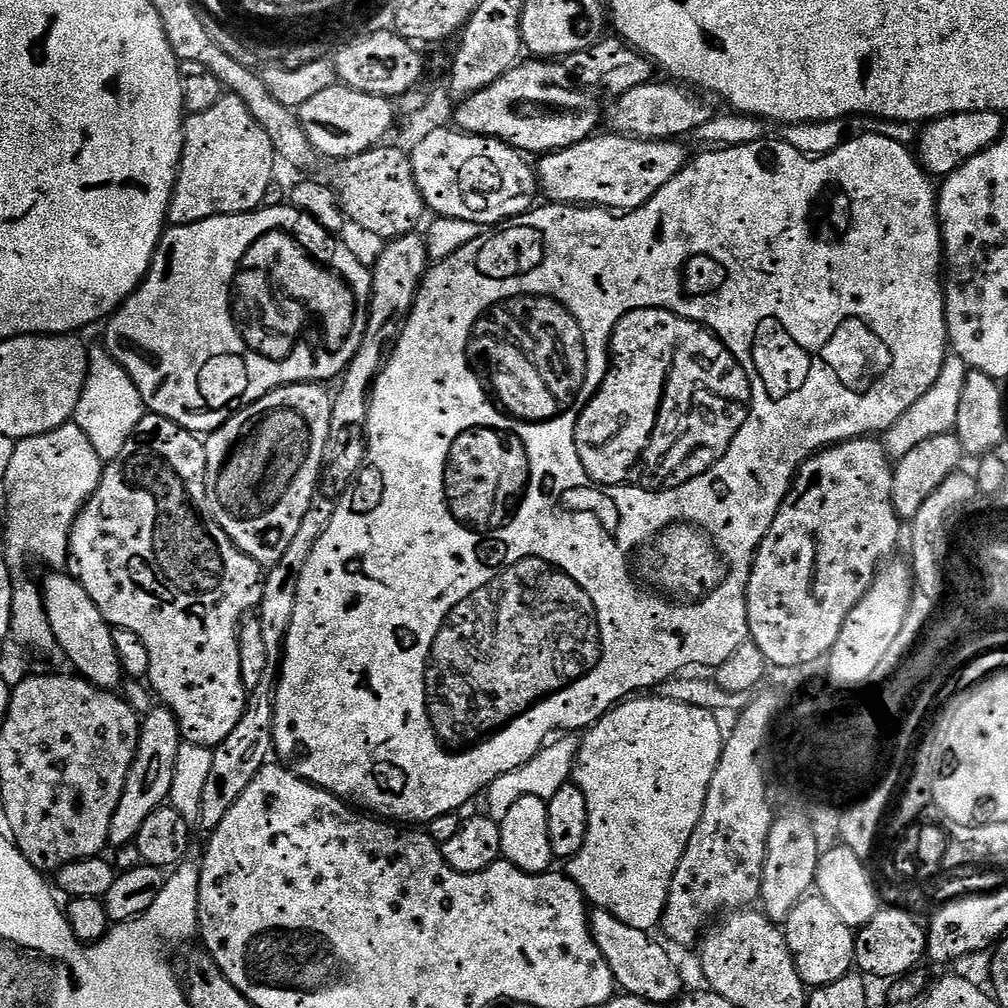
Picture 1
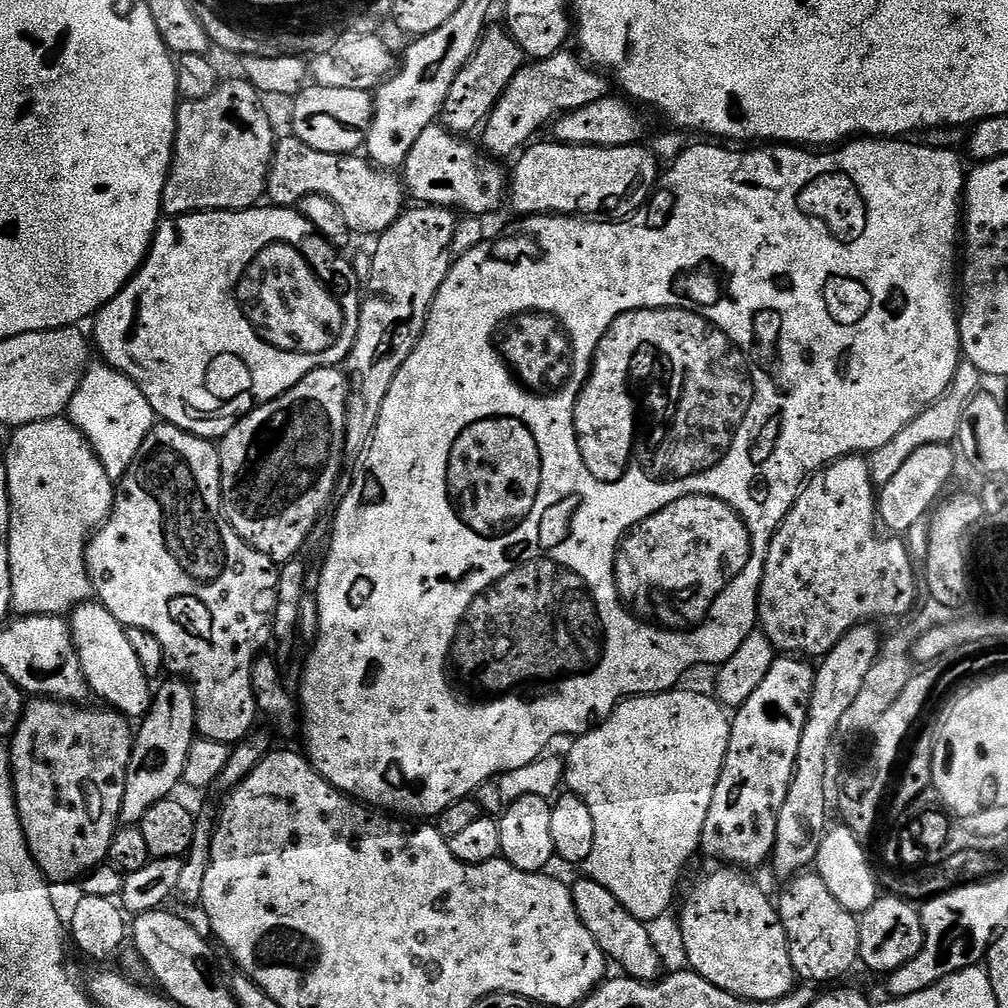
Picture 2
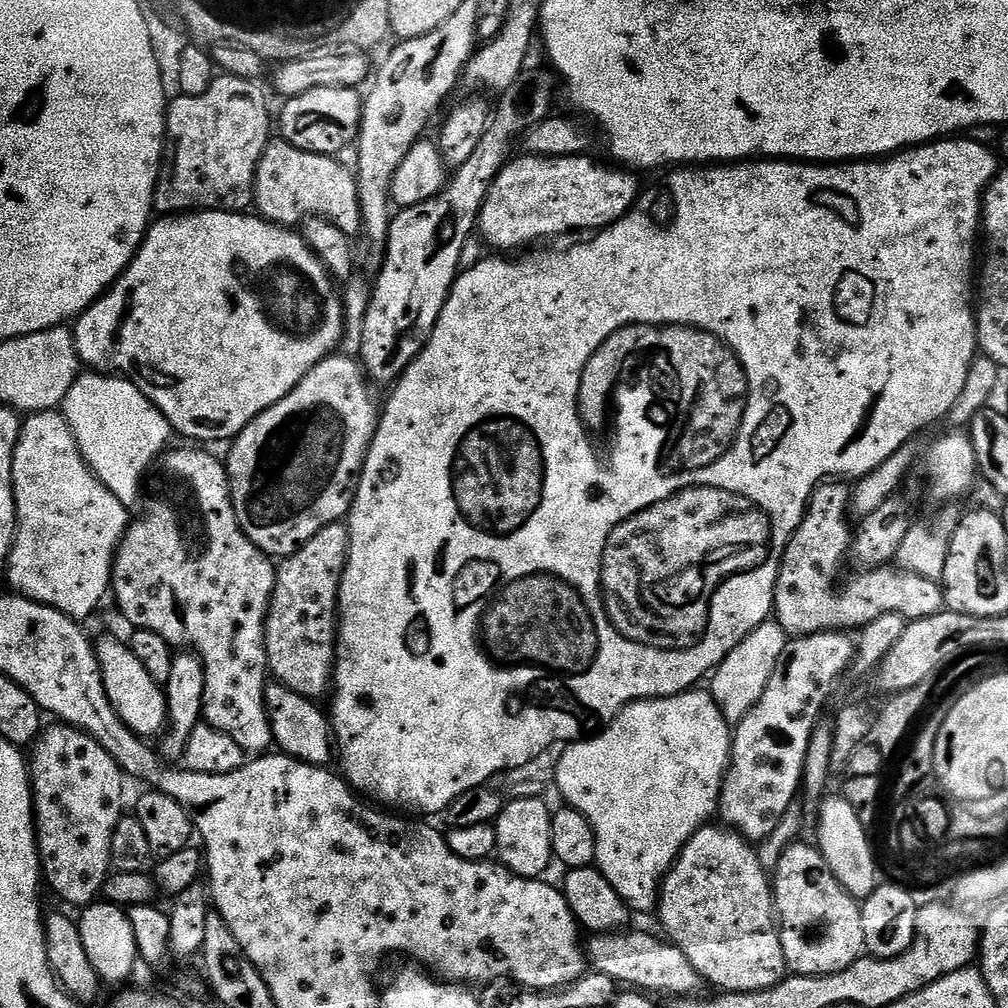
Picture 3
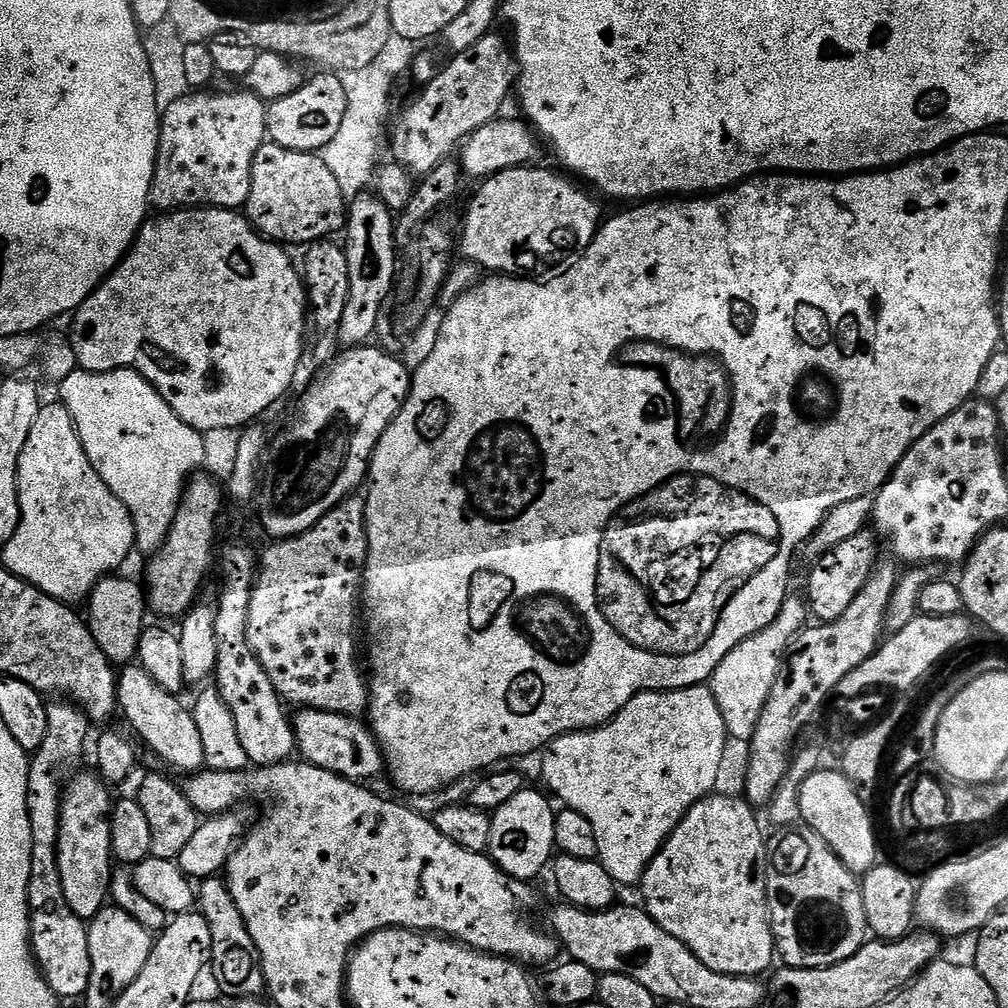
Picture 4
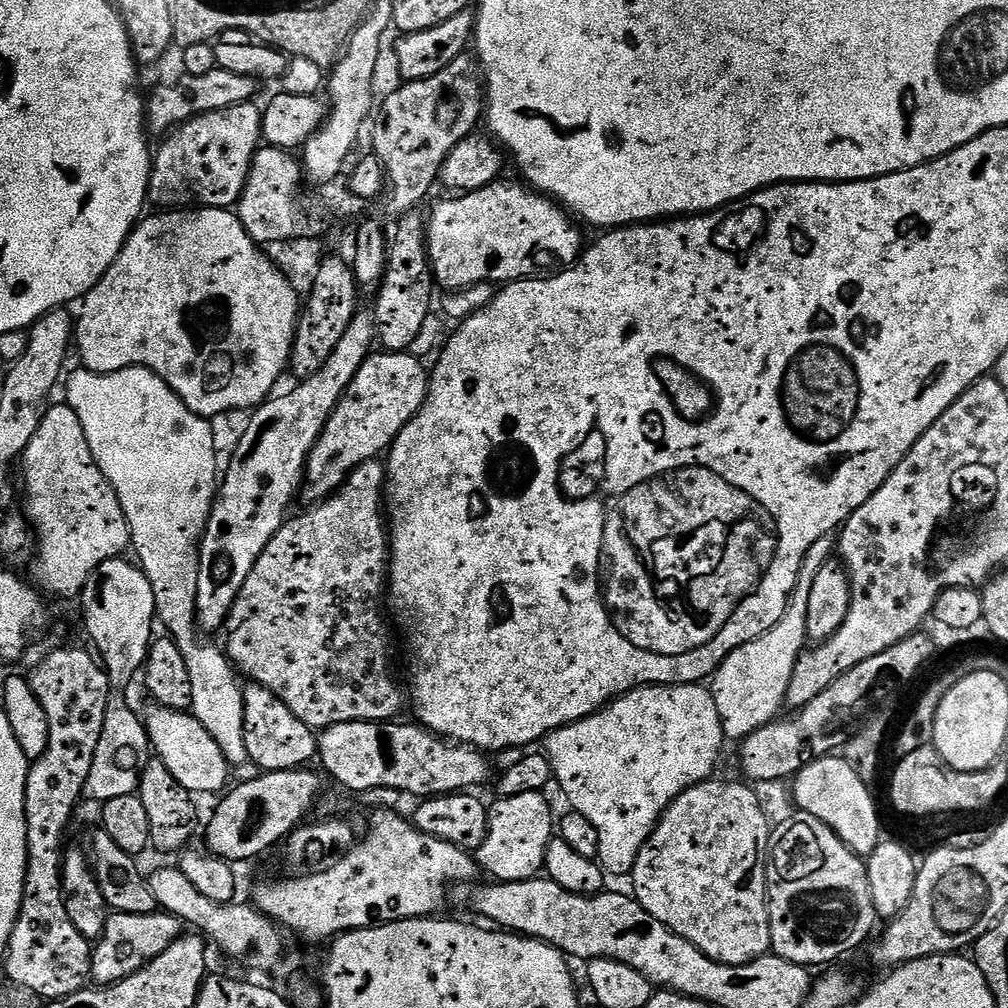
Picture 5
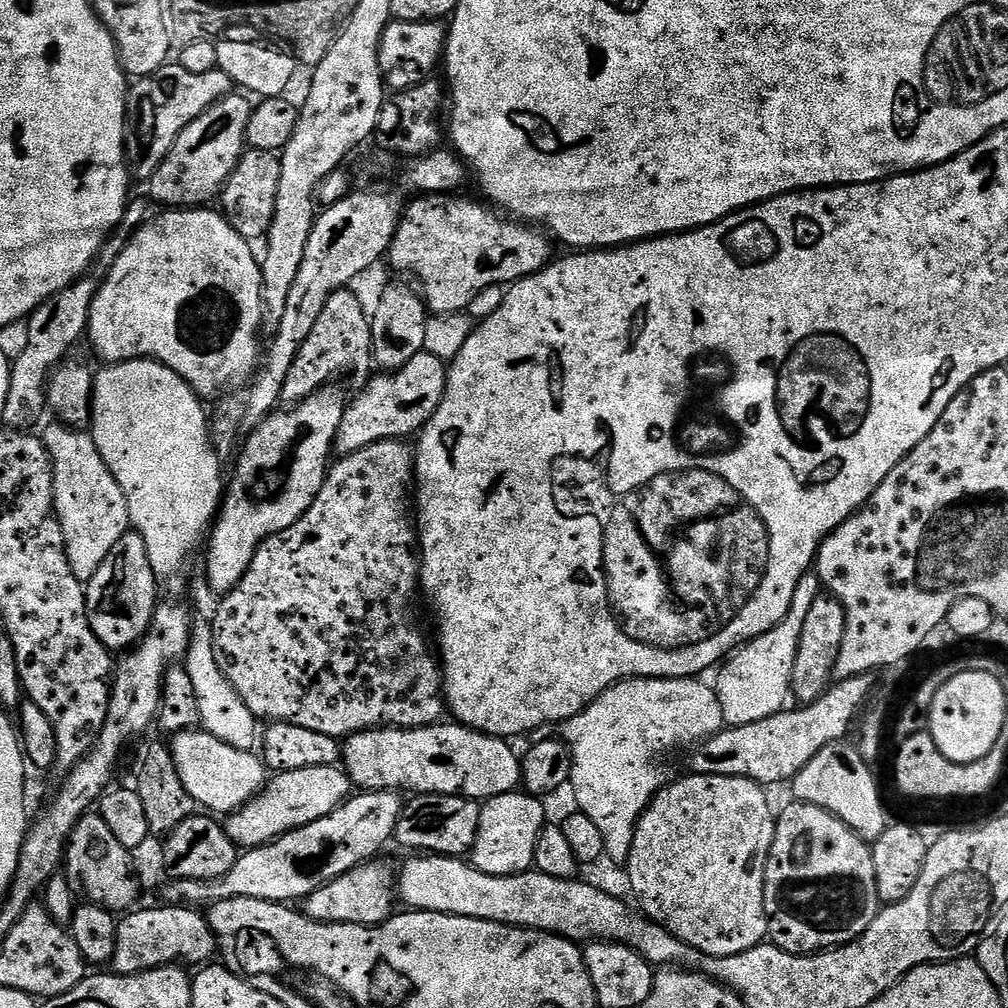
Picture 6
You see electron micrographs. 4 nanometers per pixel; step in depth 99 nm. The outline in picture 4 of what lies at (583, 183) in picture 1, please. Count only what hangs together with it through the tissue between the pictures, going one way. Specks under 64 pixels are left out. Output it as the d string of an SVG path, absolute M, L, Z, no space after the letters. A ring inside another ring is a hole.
M529 166L502 170L488 177L477 187L480 189L477 190L476 197L469 202L468 213L464 216L464 233L461 236L459 233L458 236L458 248L464 251L463 259L474 261L485 273L517 278L561 276L580 261L590 242L600 231L601 201L587 187L577 183L571 175L560 170L551 172L544 167Z

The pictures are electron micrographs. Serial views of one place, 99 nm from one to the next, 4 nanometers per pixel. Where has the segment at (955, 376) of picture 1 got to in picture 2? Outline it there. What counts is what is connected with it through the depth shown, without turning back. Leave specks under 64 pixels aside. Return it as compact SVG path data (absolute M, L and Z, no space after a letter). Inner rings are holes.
M961 359L958 370L950 386L942 394L942 398L935 400L922 414L918 414L904 426L898 434L894 434L890 443L882 446L877 452L871 453L868 465L872 471L873 484L883 486L886 482L890 482L890 478L894 478L894 474L906 463L906 458L914 454L914 450L931 444L952 444L960 435L960 423L962 414L966 414L966 406L981 391L980 380L982 381L982 374L978 366L974 366L974 362Z

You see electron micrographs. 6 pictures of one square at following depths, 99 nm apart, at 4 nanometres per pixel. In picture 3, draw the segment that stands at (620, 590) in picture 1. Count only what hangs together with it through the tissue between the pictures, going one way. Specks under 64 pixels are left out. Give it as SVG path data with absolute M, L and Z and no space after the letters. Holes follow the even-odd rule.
M941 138L941 139L939 139L939 140L937 140L937 141L935 141L935 142L929 142L929 143L926 143L926 144L921 144L921 145L919 145L919 146L913 146L913 147L911 147L911 148L909 148L909 149L907 149L907 150L901 150L901 151L899 151L899 152L897 152L897 153L895 153L895 154L893 154L893 155L891 155L891 156L889 156L889 157L887 157L887 158L873 158L873 159L870 159L870 160L858 160L858 161L855 161L855 162L837 162L837 163L835 163L835 164L818 164L818 163L815 163L815 162L793 162L793 161L790 161L790 160L782 160L782 159L779 159L779 158L753 158L753 159L751 159L751 160L749 160L749 161L747 161L747 162L728 162L728 163L725 163L725 164L724 164L724 165L723 165L723 166L680 166L680 167L677 167L677 168L676 168L676 169L675 169L675 170L672 170L672 171L669 171L669 172L668 172L668 173L667 173L667 175L665 175L665 176L668 176L668 175L669 175L669 176L668 176L668 177L666 177L666 178L665 178L665 180L664 180L664 185L662 185L662 186L661 186L661 188L660 188L660 189L658 189L658 190L657 190L657 192L648 192L648 191L645 191L645 192L644 192L644 193L643 193L643 195L641 195L641 196L640 196L640 197L639 197L639 199L637 199L637 201L636 201L636 203L635 203L635 205L634 205L634 207L633 207L633 209L632 209L632 211L630 211L630 212L627 212L627 214L625 214L625 215L624 215L624 216L623 216L623 217L622 217L622 219L620 219L620 220L618 220L618 221L616 221L616 223L614 223L614 224L610 224L610 225L608 225L608 227L607 227L607 228L605 228L605 229L603 229L603 230L600 230L600 231L597 231L597 232L596 232L596 233L595 233L595 235L593 235L593 236L596 236L596 237L594 237L594 238L593 238L593 240L588 240L588 241L586 241L586 242L585 242L585 244L576 244L576 245L574 245L574 246L573 246L573 248L572 248L572 249L570 249L570 250L569 250L569 252L540 252L540 253L538 253L538 254L537 254L537 256L524 256L524 257L522 257L522 258L521 258L521 260L512 260L512 259L516 259L516 258L505 258L505 257L504 257L504 256L503 256L503 255L500 255L500 254L492 254L492 255L489 255L489 256L488 256L488 257L487 257L487 258L485 258L485 259L482 259L482 260L480 260L480 261L479 261L479 262L478 262L478 266L474 266L474 267L473 267L473 268L465 268L465 269L463 269L463 271L461 271L461 272L460 272L460 273L459 273L459 275L457 275L457 277L456 277L456 280L455 280L455 281L454 281L454 283L452 283L452 289L451 289L451 290L450 290L450 294L449 294L449 295L448 295L448 297L447 297L447 298L446 298L446 302L445 302L445 303L444 303L444 305L443 305L443 306L442 306L442 314L438 314L438 322L437 322L437 323L436 323L436 324L435 324L435 325L434 325L434 326L433 326L433 327L432 327L432 334L431 334L431 336L429 336L429 337L428 337L428 339L427 339L427 340L425 340L425 341L424 341L424 343L423 343L423 345L422 345L422 347L421 347L421 350L420 350L420 353L419 353L419 354L418 354L418 355L417 355L417 356L416 356L416 357L415 357L415 358L413 358L413 359L412 359L412 361L411 361L411 362L410 362L410 366L409 366L409 367L408 367L408 368L407 368L407 369L406 369L406 371L404 371L404 372L403 372L403 373L402 373L402 374L401 374L401 375L400 375L400 378L399 378L399 380L397 380L397 381L396 381L396 383L395 383L395 385L394 385L394 387L393 387L393 388L392 388L392 389L391 389L391 392L392 392L392 391L393 391L393 392L392 392L392 397L390 397L390 398L389 398L389 400L388 400L388 405L386 405L386 406L385 406L385 405L383 405L383 408L382 408L382 411L381 411L381 413L380 413L380 425L379 425L379 426L377 426L377 428L376 428L376 433L375 433L375 434L374 434L374 438L373 438L373 439L372 439L372 444L371 444L371 446L370 446L370 447L368 447L368 457L366 457L366 458L365 458L365 459L364 459L364 469L363 469L363 470L361 470L361 471L360 471L360 485L359 485L359 486L358 486L358 490L357 490L357 491L356 491L356 497L355 497L355 498L354 498L354 502L353 502L353 503L352 503L352 508L351 508L351 509L350 509L350 511L348 511L348 515L347 515L347 517L346 517L346 523L347 523L347 526L348 526L348 557L347 557L347 558L346 558L346 562L345 562L345 563L344 563L344 573L343 573L343 574L342 574L342 578L341 578L341 579L340 579L340 606L339 606L339 609L338 609L338 631L337 631L337 634L336 634L336 667L335 667L335 669L334 669L334 687L333 687L333 688L332 688L332 689L331 689L331 692L330 692L330 701L331 701L331 700L332 700L332 712L331 712L331 708L330 708L330 723L331 723L331 725L332 725L332 735L333 735L333 737L334 737L334 744L335 744L335 747L336 747L336 748L337 748L337 749L338 749L338 760L339 760L339 756L340 756L340 764L341 764L341 766L342 766L342 767L344 767L344 769L342 769L342 775L343 775L343 777L344 777L344 779L345 779L345 780L347 780L347 781L348 781L348 783L349 783L349 784L351 784L351 785L352 785L352 787L353 787L353 789L355 789L355 791L356 791L356 792L357 792L357 793L360 793L360 794L363 794L363 795L364 795L364 796L365 796L365 797L368 797L368 796L373 796L373 798L372 798L372 797L368 797L368 798L371 798L371 799L372 799L372 800L373 800L373 801L376 801L376 800L381 800L381 802L380 802L380 801L376 801L376 802L379 802L379 803L380 803L380 804L381 804L381 805L384 805L384 806L391 806L391 807L392 807L392 808L393 808L393 809L396 809L396 810L404 810L404 809L400 809L400 808L409 808L409 810L410 810L410 811L412 811L412 812L409 812L409 813L412 813L412 814L420 814L420 813L416 813L416 812L436 812L436 814L442 814L442 813L443 813L443 812L444 812L444 811L446 811L446 809L447 809L447 808L448 808L448 807L449 807L449 806L450 806L450 802L454 802L454 798L458 798L458 794L466 794L466 790L474 790L474 789L475 789L475 788L482 788L482 787L485 787L485 785L487 785L487 784L488 784L488 783L489 783L489 781L491 781L491 780L488 780L488 779L490 779L490 778L491 778L491 776L496 776L496 775L498 775L498 774L499 774L499 772L508 772L508 771L510 771L510 770L511 770L511 768L524 768L524 767L526 767L526 766L527 766L527 764L532 764L532 763L534 763L534 762L535 762L535 760L536 760L536 759L538 759L538 758L539 758L539 756L540 756L540 755L542 755L542 754L543 754L543 752L544 752L544 751L546 751L546 750L547 750L547 748L552 748L552 747L554 747L554 746L555 746L555 744L560 744L560 745L559 745L559 746L564 746L564 745L567 745L567 744L568 744L568 743L569 743L569 742L575 742L575 741L577 741L577 740L579 740L579 739L581 739L581 737L583 737L583 736L584 736L584 735L585 735L585 734L592 734L592 733L595 733L595 732L596 732L596 731L597 731L597 729L599 729L599 728L600 728L600 727L601 727L601 726L607 726L607 725L609 725L609 724L611 724L611 723L612 723L612 719L613 719L613 718L615 718L615 717L616 717L616 716L617 716L617 715L618 715L618 713L619 713L619 712L621 712L621 711L622 711L622 709L623 709L623 708L625 708L625 706L627 706L627 705L628 705L628 704L633 704L633 703L634 703L634 701L636 701L636 700L657 700L657 699L658 699L658 698L662 698L662 697L663 697L663 696L676 696L676 695L677 695L677 694L679 694L679 693L680 693L680 692L686 692L686 691L689 691L689 690L692 690L692 689L695 689L695 688L696 688L696 687L697 687L697 685L699 685L699 684L696 684L696 683L698 683L698 682L699 682L699 680L700 680L700 679L702 679L702 678L703 678L703 676L704 676L704 675L705 675L705 676L704 676L704 679L705 679L705 677L707 677L707 676L708 676L708 675L709 675L709 674L711 674L711 673L713 673L713 672L715 672L715 671L716 671L716 668L717 668L717 666L719 666L719 665L720 665L720 663L722 663L722 662L723 662L723 660L724 660L724 659L725 659L725 658L726 658L726 653L725 653L725 652L724 652L724 648L720 648L720 644L724 644L724 628L728 628L728 620L736 620L736 612L740 612L740 608L744 608L744 604L740 604L740 600L736 600L736 596L728 596L728 580L723 580L723 581L722 581L722 583L720 583L720 584L719 584L719 585L718 585L718 587L716 587L716 593L715 593L715 594L714 594L714 595L712 595L712 605L711 605L711 606L710 606L710 610L709 610L709 611L708 611L708 618L709 618L709 624L708 624L708 625L707 625L707 626L706 626L706 630L705 630L705 632L704 632L704 634L703 634L703 636L702 636L702 637L701 637L701 638L700 638L700 639L699 639L699 640L697 640L697 641L696 641L696 644L695 644L695 645L694 645L694 646L690 646L690 647L689 647L689 648L651 648L651 646L649 646L649 645L648 645L648 644L640 644L640 643L638 643L638 642L637 642L637 640L628 640L628 639L627 639L627 638L625 638L625 637L624 637L624 636L623 636L623 635L622 635L622 634L621 634L621 633L620 633L620 632L619 632L619 631L618 631L618 630L617 630L617 628L615 628L615 627L614 627L614 625L612 625L612 620L611 620L611 618L610 618L610 617L609 617L609 616L608 616L608 609L607 609L607 607L606 607L606 600L605 600L605 597L604 597L604 596L603 596L603 595L602 595L602 585L601 585L601 582L600 582L600 567L601 567L601 566L602 566L602 554L603 554L603 553L604 553L604 547L605 547L605 546L606 546L606 538L610 538L610 534L611 534L611 533L612 533L612 532L613 532L613 530L615 530L615 528L617 528L617 526L618 526L618 525L620 525L620 524L621 524L621 522L622 522L622 521L623 521L623 520L629 520L629 518L631 518L631 516L633 516L633 515L634 515L634 514L638 514L638 513L639 513L639 512L641 512L641 511L642 511L642 510L646 510L646 509L647 509L647 508L649 508L649 507L650 507L650 506L654 506L654 505L655 505L655 504L657 504L657 503L658 503L658 502L662 502L662 501L663 501L663 500L665 500L665 499L666 499L666 498L670 498L670 497L671 497L671 496L673 496L673 494L675 494L675 493L676 493L676 492L680 492L680 491L682 491L682 490L683 490L683 488L721 488L721 489L722 489L722 490L726 490L726 491L727 491L727 492L733 492L733 493L734 493L734 494L738 494L738 495L739 495L739 496L741 496L741 497L742 497L742 498L746 498L746 499L747 499L747 500L749 500L749 502L751 502L751 503L752 503L752 504L753 504L753 505L754 505L754 506L758 506L758 507L759 507L759 508L761 508L761 510L763 510L763 512L764 512L764 513L765 513L765 514L766 514L766 515L767 515L767 516L768 516L768 521L769 521L769 522L770 522L770 526L771 526L771 527L772 527L772 547L771 547L771 548L769 548L769 550L768 550L768 557L767 557L767 558L766 558L766 559L765 559L765 560L763 560L763 562L762 562L762 563L761 563L761 564L759 564L759 565L758 565L758 567L756 567L756 568L751 568L751 570L750 570L750 571L749 571L749 573L750 573L750 574L751 574L751 575L752 575L752 576L760 576L760 588L764 588L764 572L768 572L768 568L772 568L772 581L774 581L774 583L777 583L777 582L778 582L778 570L779 570L779 569L780 569L780 563L781 563L781 562L782 562L782 558L783 558L783 557L784 557L784 551L785 551L785 550L786 550L786 546L787 546L787 545L788 545L788 543L789 543L789 542L790 542L790 538L791 538L791 537L792 537L792 534L793 534L793 532L796 532L796 531L797 531L797 530L798 530L798 526L799 526L799 524L800 524L800 523L801 523L801 522L802 522L802 518L803 518L803 517L804 517L804 512L805 512L805 510L806 510L806 509L807 509L807 508L808 508L808 500L809 500L809 499L810 499L810 497L812 497L812 493L813 493L813 492L815 492L815 491L816 491L816 489L817 489L817 487L818 487L818 486L819 486L819 485L821 485L821 484L823 484L823 483L825 483L825 480L826 480L826 478L825 478L825 476L824 476L824 472L835 472L835 474L836 474L836 475L838 475L838 476L835 476L835 477L838 477L838 478L844 478L844 477L840 477L840 476L852 476L852 477L851 477L851 478L859 478L859 477L862 477L862 476L865 476L865 475L866 475L866 474L870 474L870 473L871 473L871 472L872 472L872 471L873 471L873 470L875 470L875 468L877 468L877 467L878 467L878 466L882 466L882 462L886 462L886 458L890 458L890 454L894 454L894 453L895 453L895 452L897 452L897 450L898 450L898 449L900 449L900 448L901 448L901 446L903 446L903 445L904 445L904 444L907 444L907 443L909 443L909 441L911 441L911 440L912 440L912 439L913 439L913 437L912 437L912 435L914 435L914 434L915 434L915 432L920 432L920 431L922 431L922 430L923 430L923 428L928 428L928 427L930 427L930 426L931 426L931 424L936 424L936 423L938 423L938 422L939 422L939 420L941 420L941 421L943 421L943 420L944 420L944 419L945 419L945 417L947 417L947 415L948 415L948 413L949 413L949 412L951 412L951 411L952 411L952 407L953 407L953 406L954 406L954 402L958 402L958 394L962 394L962 386L966 386L966 374L970 374L970 366L971 366L971 365L972 365L972 363L974 363L974 361L976 361L976 358L977 358L977 355L978 355L978 345L977 345L977 342L976 342L976 314L975 314L975 311L974 311L974 272L973 272L973 276L972 276L972 263L974 263L974 262L975 262L975 260L976 260L976 263L977 263L977 260L978 260L978 237L979 237L979 236L980 236L980 235L981 235L981 232L982 232L982 201L983 201L983 198L984 198L984 191L985 191L985 190L986 190L986 189L987 189L987 188L988 188L988 186L989 186L989 184L991 184L991 182L992 182L992 180L993 180L993 179L994 179L994 177L996 177L996 173L997 173L997 171L998 171L998 163L997 163L997 164L996 164L996 160L997 160L997 161L998 161L998 156L997 156L997 153L996 153L996 152L995 152L995 151L993 151L993 149L992 149L992 152L993 152L993 153L992 153L992 152L991 152L991 150L990 150L990 149L988 149L988 148L987 148L987 146L986 146L986 145L984 145L984 144L979 144L979 142L978 142L978 141L976 141L976 140L956 140L956 139L960 139L960 138Z

